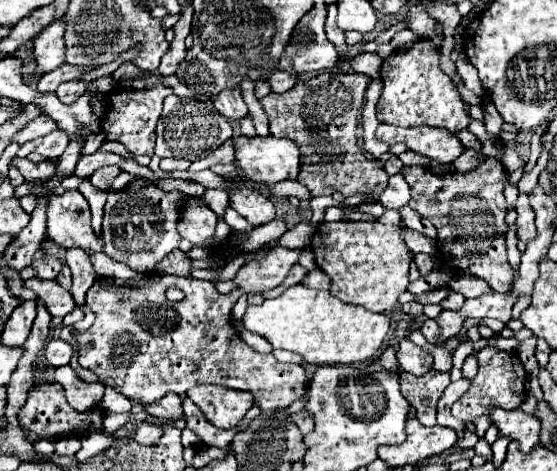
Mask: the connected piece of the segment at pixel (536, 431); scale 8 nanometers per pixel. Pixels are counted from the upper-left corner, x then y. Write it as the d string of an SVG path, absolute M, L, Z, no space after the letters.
M492 409L490 413L492 423L500 429L500 435L508 435L516 441L520 441L520 451L530 453L540 437L540 421L534 415L524 413L522 409L516 411L504 411L504 409Z

